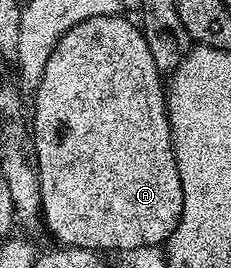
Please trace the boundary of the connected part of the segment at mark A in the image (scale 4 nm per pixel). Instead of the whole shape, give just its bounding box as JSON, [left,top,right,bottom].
[33,16,183,251]

